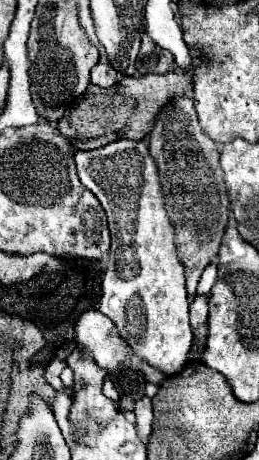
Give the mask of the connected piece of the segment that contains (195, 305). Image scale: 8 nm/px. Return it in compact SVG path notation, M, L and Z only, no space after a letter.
M199 295L194 302L190 304L190 325L193 333L195 333L196 329L207 320L208 302L209 299L207 295Z

